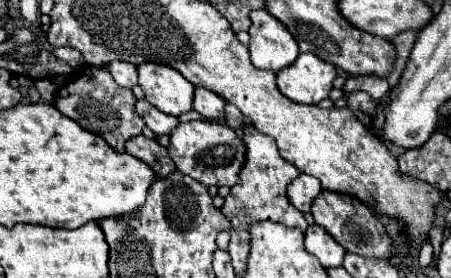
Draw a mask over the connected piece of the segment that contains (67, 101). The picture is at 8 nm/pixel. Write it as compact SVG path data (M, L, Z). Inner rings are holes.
M83 65L83 67L75 69L73 77L69 77L67 83L59 89L55 107L63 115L77 121L83 129L103 137L117 153L123 153L125 141L133 135L139 135L145 127L143 119L135 111L135 101L137 99L131 93L131 89L119 87L105 69L93 67L93 65Z

